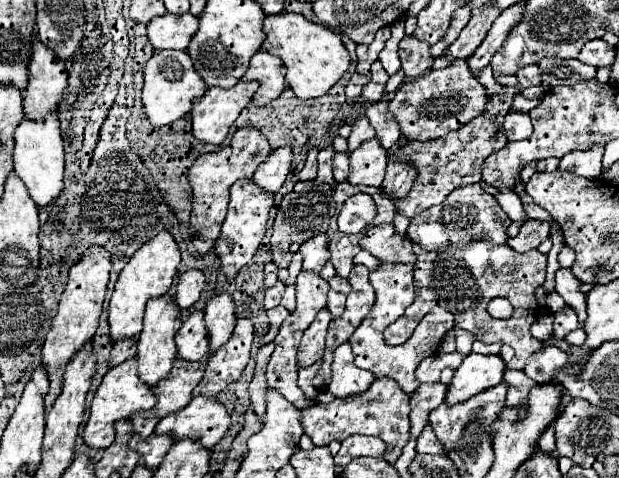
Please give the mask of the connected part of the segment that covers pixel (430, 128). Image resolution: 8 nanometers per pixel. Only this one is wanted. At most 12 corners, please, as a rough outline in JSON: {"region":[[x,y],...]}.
{"region":[[453,60],[405,80],[389,110],[409,140],[443,138],[489,96]]}

